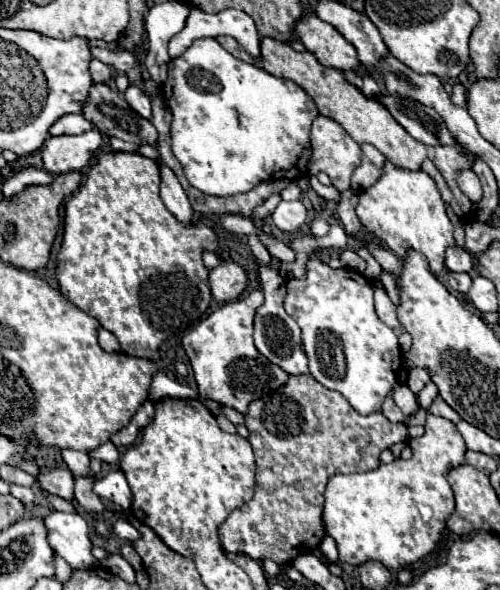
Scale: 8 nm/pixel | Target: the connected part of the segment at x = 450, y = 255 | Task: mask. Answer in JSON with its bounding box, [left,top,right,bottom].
[446,245,472,273]

